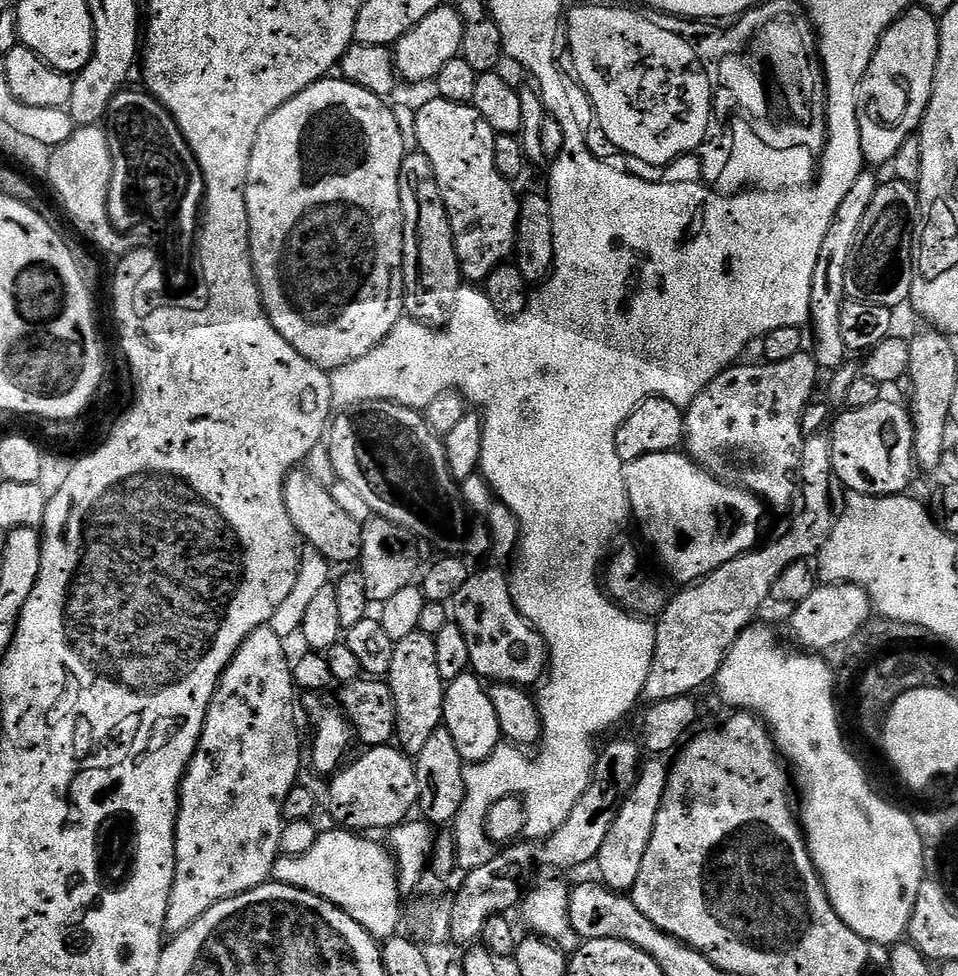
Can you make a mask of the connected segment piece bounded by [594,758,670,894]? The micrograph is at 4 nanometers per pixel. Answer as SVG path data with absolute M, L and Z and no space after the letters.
M660 758L648 759L643 761L636 784L630 794L624 797L618 810L618 818L614 818L614 826L610 826L610 834L606 834L606 842L602 842L602 850L598 850L594 861L594 868L600 871L599 879L612 891L621 894L631 893L634 882L638 882L638 870L642 870L646 846L650 846L654 822L664 801L669 765L663 764L660 761L663 759Z

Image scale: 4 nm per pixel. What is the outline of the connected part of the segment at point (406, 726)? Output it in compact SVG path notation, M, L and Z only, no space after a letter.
M419 631L397 640L386 682L394 694L396 707L395 743L405 756L415 758L426 746L430 734L442 727L444 719L446 681L438 674L436 637Z

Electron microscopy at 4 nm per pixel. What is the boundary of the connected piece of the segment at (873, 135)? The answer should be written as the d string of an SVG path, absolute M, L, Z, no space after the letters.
M910 8L899 20L894 21L880 40L878 50L860 84L860 99L856 101L856 116L860 119L860 145L869 165L887 165L896 157L902 144L913 139L924 121L932 97L932 83L936 77L936 63L940 60L940 22L926 8Z

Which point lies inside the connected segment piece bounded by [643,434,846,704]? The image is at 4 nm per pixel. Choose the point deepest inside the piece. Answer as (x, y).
(700, 625)

